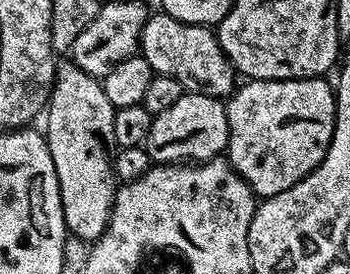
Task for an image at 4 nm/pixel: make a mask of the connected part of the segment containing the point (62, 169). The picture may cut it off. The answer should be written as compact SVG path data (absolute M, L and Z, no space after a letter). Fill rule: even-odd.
M72 62L65 63L59 63L54 74L54 89L44 112L44 135L52 154L52 166L56 166L67 233L85 242L93 242L104 234L114 205L116 177L112 159L112 118L116 106L108 102L108 94L99 77L80 70L80 66Z

